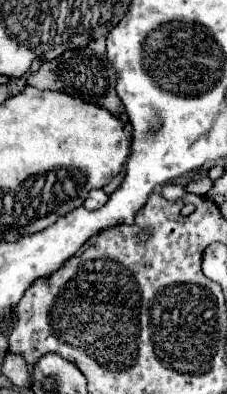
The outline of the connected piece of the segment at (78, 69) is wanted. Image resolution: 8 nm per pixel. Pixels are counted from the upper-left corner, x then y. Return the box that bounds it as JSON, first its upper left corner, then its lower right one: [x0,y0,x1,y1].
[27,49,121,115]

